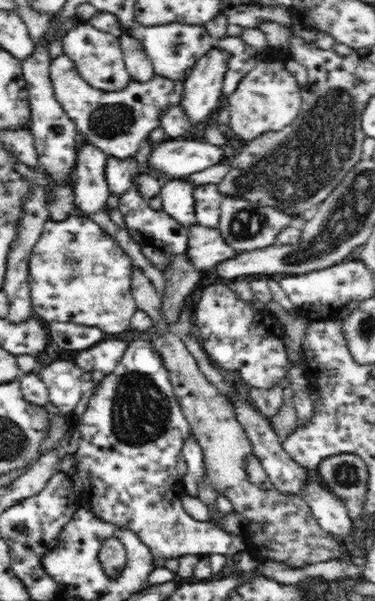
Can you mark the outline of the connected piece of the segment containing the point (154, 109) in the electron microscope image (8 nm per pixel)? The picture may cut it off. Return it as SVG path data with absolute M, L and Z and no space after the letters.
M60 54L51 61L49 76L55 98L67 113L67 117L76 124L78 133L90 144L101 149L107 157L117 157L118 159L135 159L142 141L149 137L150 131L161 126L160 120L163 111L168 106L180 106L183 94L183 81L173 81L173 79L164 78L158 74L150 77L150 81L136 81L131 77L131 83L122 91L106 92L93 89L81 79L73 61L66 54Z

